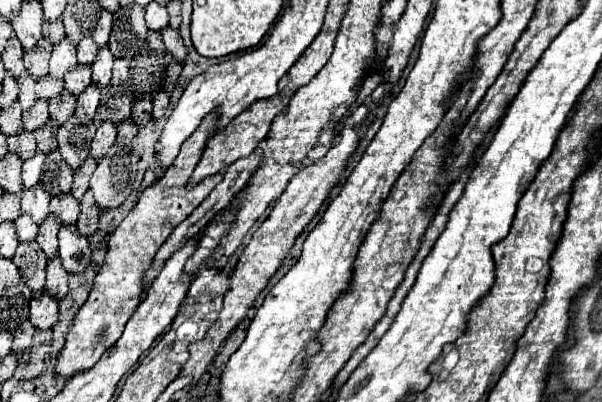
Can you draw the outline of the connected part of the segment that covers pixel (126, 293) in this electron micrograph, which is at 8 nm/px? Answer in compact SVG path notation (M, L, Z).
M210 114L202 120L202 126L198 126L198 130L182 144L172 166L160 178L156 178L146 190L140 192L140 198L138 198L136 206L132 208L132 212L110 234L104 266L100 268L98 276L94 278L94 286L90 290L90 296L84 302L84 306L78 310L78 314L74 318L74 328L68 332L66 344L58 356L56 372L60 376L70 378L76 372L88 370L90 366L94 366L100 360L100 356L106 352L106 348L110 348L122 336L124 324L128 322L128 318L134 314L134 310L138 308L138 304L142 300L144 274L152 266L152 260L154 260L158 248L168 238L168 234L174 230L174 226L178 226L178 222L182 222L182 220L186 220L188 214L222 180L222 174L214 174L214 176L198 182L194 188L186 188L188 180L192 176L192 170L204 152L206 140L216 130L216 122L218 122L218 116L214 116L214 114Z

